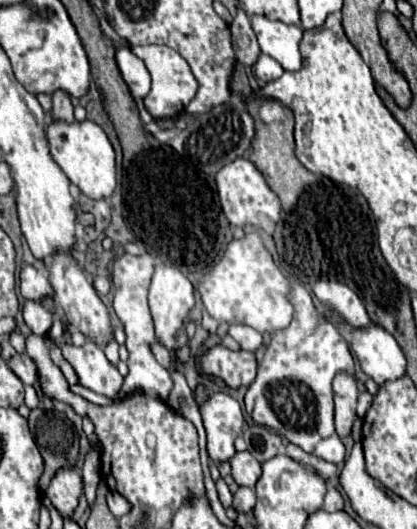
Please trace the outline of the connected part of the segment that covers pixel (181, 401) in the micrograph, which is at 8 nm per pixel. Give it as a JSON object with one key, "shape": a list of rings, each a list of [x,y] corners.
{"shape":[[[175,371],[173,375],[173,389],[167,397],[167,405],[171,411],[183,415],[185,419],[189,419],[197,431],[199,431],[199,439],[205,439],[205,429],[203,429],[203,421],[201,421],[201,413],[199,413],[199,405],[193,397],[193,391],[189,389],[185,377],[181,371]]]}

